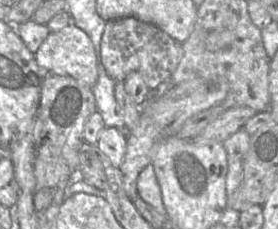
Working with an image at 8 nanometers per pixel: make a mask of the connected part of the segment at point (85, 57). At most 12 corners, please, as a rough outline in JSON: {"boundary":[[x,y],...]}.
{"boundary":[[76,25],[50,33],[34,56],[49,74],[91,88],[94,44]]}

